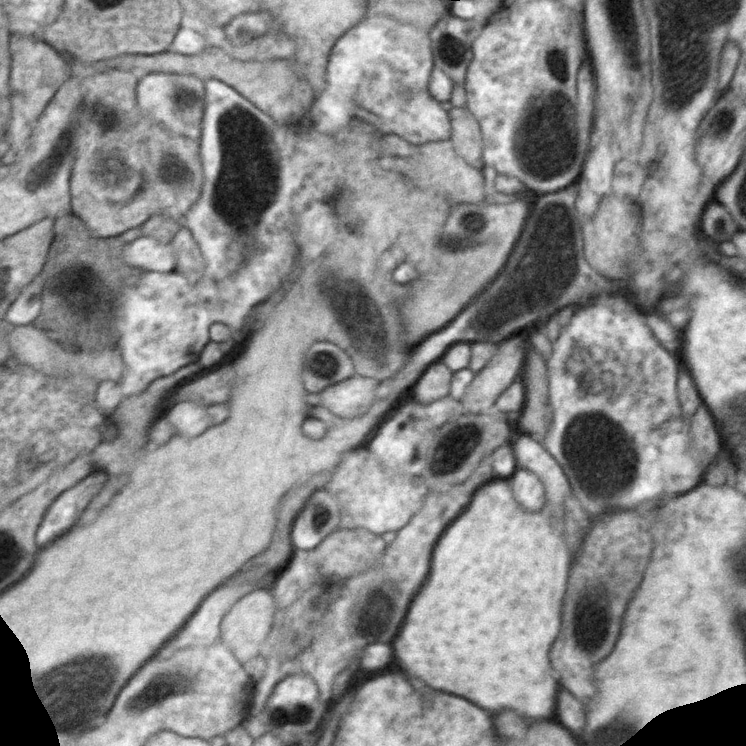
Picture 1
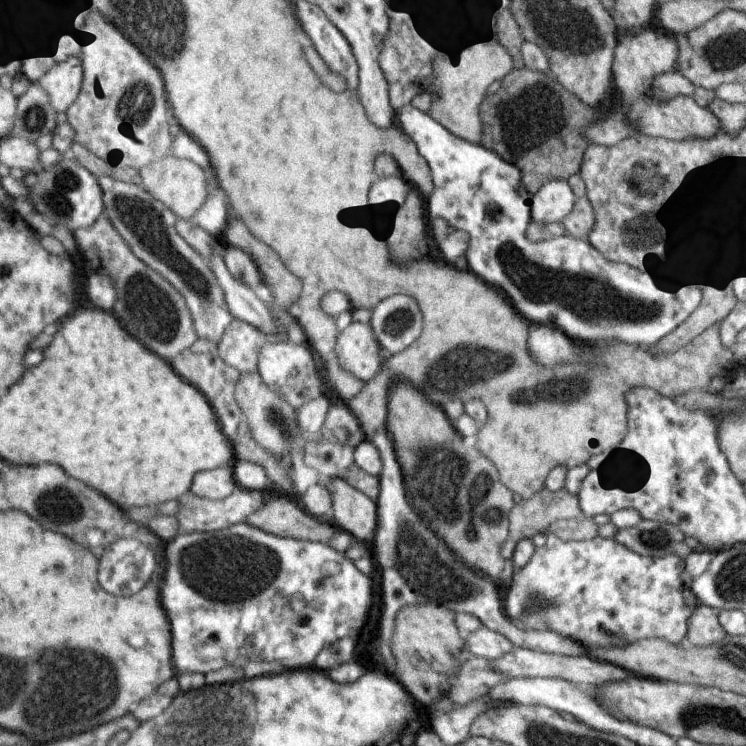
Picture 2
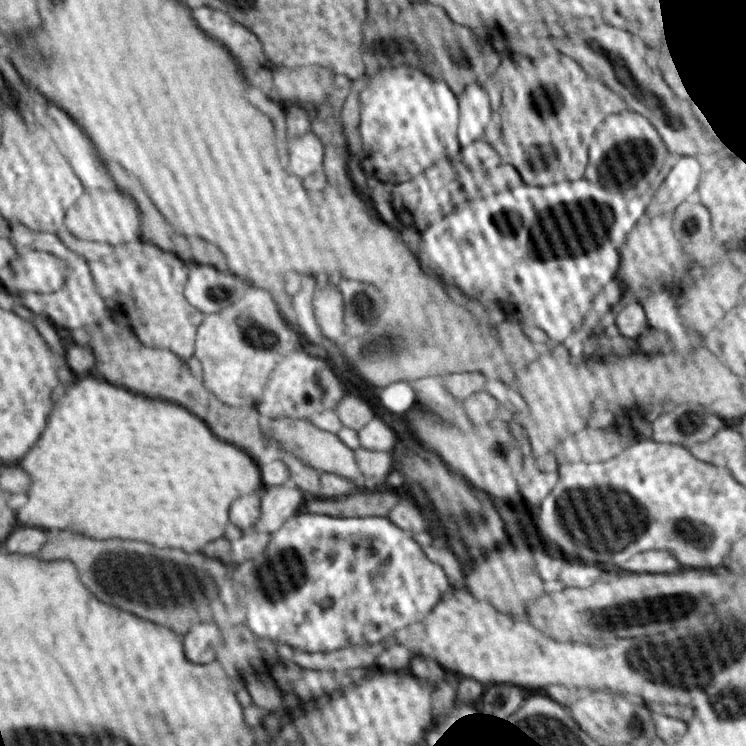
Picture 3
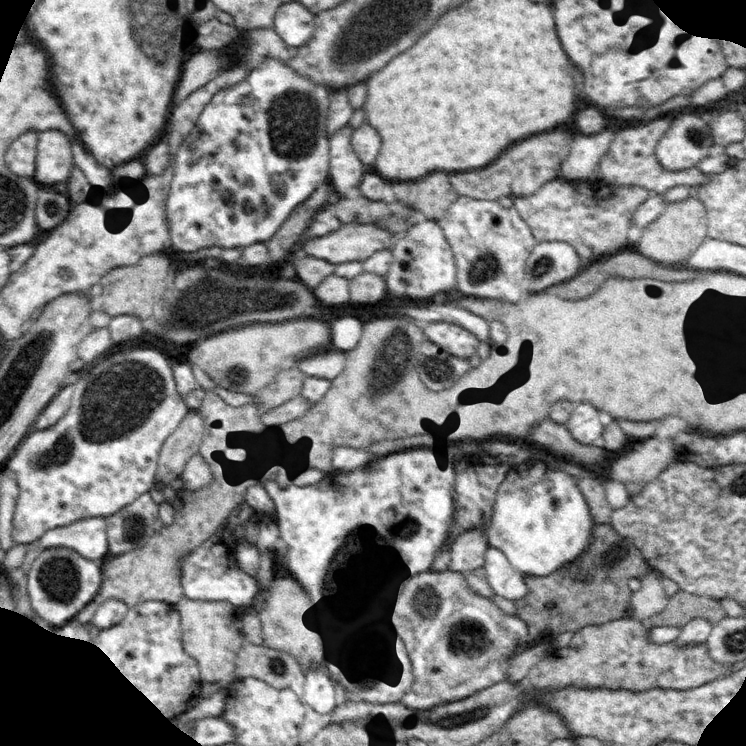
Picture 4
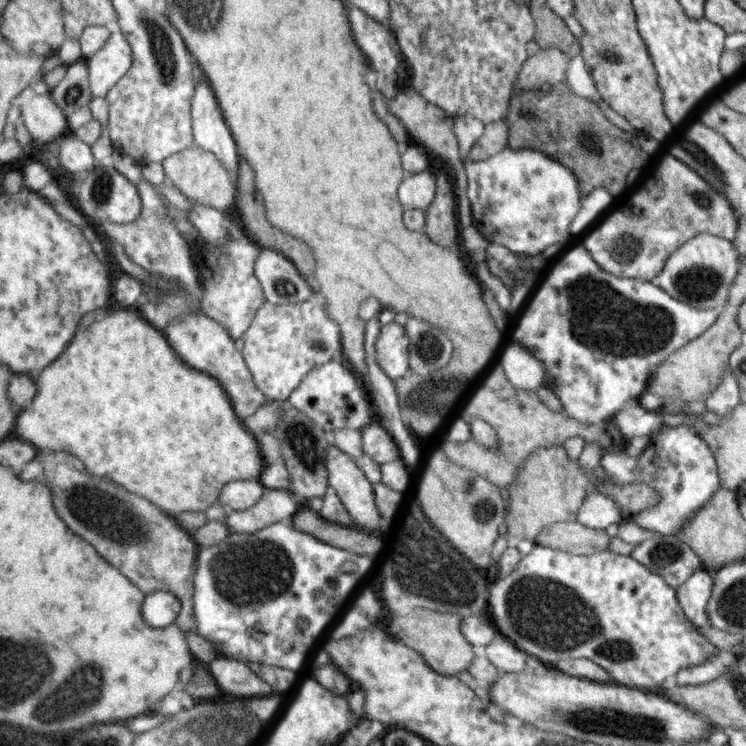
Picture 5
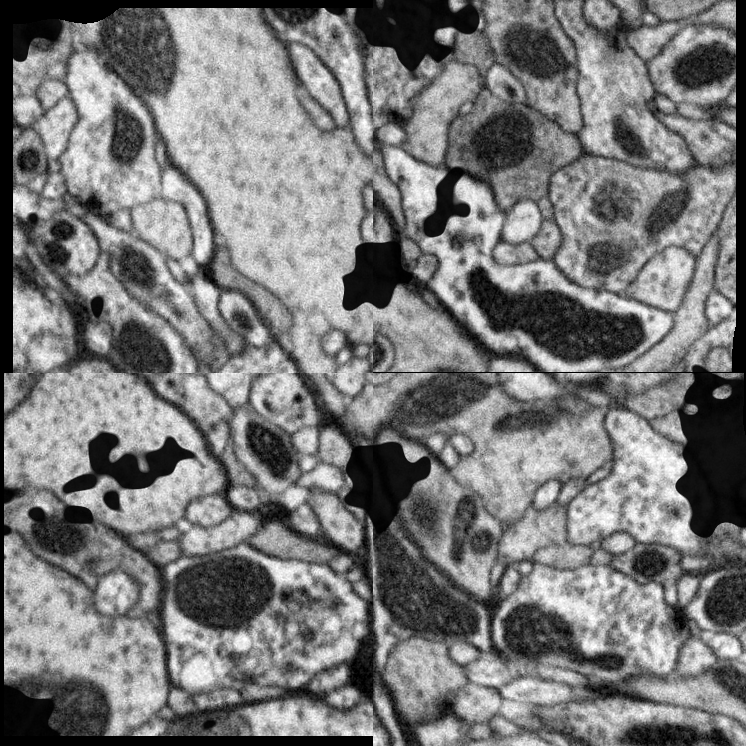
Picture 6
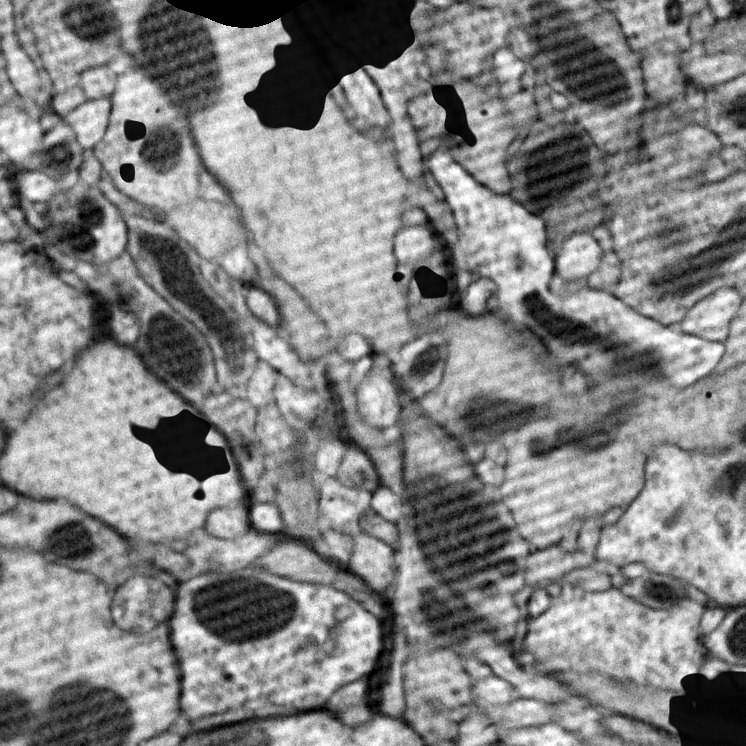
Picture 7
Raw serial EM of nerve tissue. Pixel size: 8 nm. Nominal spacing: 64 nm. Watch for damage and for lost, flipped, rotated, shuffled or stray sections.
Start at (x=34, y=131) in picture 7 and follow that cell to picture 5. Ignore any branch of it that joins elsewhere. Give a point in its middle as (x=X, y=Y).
(x=46, y=122)

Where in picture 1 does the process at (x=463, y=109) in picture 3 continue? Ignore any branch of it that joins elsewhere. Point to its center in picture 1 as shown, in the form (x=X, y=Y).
(x=144, y=253)

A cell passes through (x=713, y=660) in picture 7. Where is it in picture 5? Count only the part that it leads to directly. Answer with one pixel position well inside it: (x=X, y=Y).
(x=692, y=676)

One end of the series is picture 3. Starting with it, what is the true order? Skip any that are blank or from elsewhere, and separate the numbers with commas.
3, 4, 5, 1, 6, 2, 7

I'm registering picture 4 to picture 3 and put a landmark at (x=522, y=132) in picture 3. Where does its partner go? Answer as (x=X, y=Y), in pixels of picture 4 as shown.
(x=460, y=601)

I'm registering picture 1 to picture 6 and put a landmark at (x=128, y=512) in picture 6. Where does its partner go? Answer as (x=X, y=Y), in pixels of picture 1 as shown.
(x=548, y=568)

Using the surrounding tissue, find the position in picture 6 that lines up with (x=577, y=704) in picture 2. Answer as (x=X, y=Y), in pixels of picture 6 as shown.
(x=571, y=730)

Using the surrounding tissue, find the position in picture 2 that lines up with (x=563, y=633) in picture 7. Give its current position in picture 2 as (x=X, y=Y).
(x=551, y=583)

